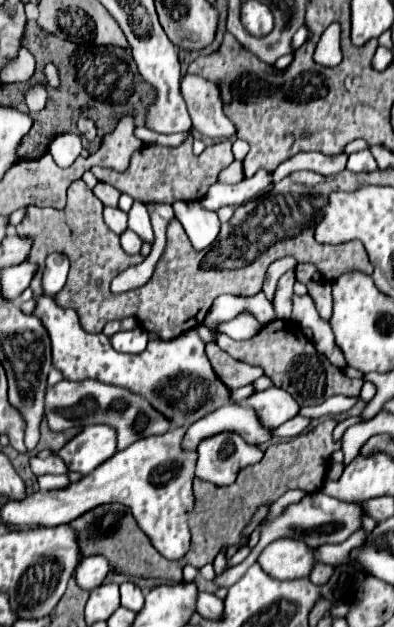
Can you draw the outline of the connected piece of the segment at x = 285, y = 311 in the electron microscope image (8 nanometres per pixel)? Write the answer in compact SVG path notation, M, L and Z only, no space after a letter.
M288 270L288 272L278 280L276 294L274 294L274 300L272 300L276 318L290 320L290 314L292 314L292 286L294 286L294 282L296 282L294 270Z

